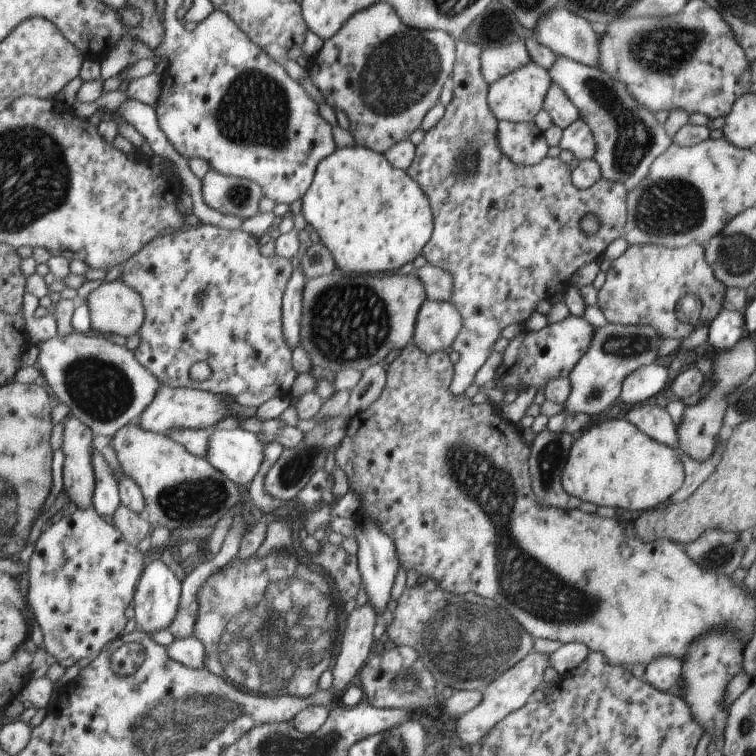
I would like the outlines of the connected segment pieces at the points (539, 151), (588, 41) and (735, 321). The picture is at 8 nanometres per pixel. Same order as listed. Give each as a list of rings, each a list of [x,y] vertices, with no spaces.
[[[498,121],[498,146],[506,158],[519,165],[535,165],[548,156],[550,147],[535,121]]]
[[[557,5],[538,20],[534,36],[557,56],[566,56],[594,69],[598,64],[598,35],[590,23]]]
[[[721,310],[709,324],[709,343],[718,351],[730,350],[744,336],[744,312]]]

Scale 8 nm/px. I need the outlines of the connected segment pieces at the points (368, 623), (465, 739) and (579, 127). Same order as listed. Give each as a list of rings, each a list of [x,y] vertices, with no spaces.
[[[368,601],[364,606],[355,608],[347,617],[340,652],[335,656],[331,668],[334,677],[331,689],[334,690],[336,702],[340,701],[350,682],[363,668],[372,645],[376,645],[372,633],[376,620],[378,614]]]
[[[536,650],[530,651],[510,670],[506,670],[502,676],[498,676],[496,680],[485,686],[482,690],[482,702],[476,708],[463,714],[456,722],[456,734],[458,734],[458,738],[460,738],[465,747],[480,742],[493,726],[504,720],[505,716],[522,708],[533,699],[534,692],[544,682],[543,675],[545,670],[550,667],[548,658],[550,656],[539,653]]]
[[[581,116],[563,129],[558,146],[572,152],[580,161],[592,159],[596,151],[592,131]]]

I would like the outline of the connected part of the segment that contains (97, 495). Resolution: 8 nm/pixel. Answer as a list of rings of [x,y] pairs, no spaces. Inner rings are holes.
[[[94,447],[92,450],[93,469],[96,475],[96,488],[93,492],[93,507],[102,516],[112,517],[121,505],[118,482],[112,469],[102,454]]]

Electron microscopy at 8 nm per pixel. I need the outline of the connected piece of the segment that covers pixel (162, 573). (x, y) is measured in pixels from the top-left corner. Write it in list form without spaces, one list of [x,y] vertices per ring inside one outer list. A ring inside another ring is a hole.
[[[161,559],[150,561],[134,597],[137,628],[148,634],[166,630],[177,617],[180,580]]]

